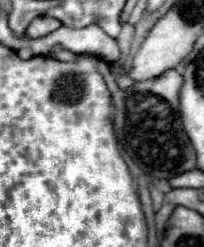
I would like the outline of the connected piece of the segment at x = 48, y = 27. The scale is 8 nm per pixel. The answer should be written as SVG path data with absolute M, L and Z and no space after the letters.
M40 16L40 18L34 18L34 20L30 22L30 26L26 28L26 36L28 36L28 38L42 38L42 36L54 32L54 30L60 28L60 26L62 26L60 20L54 20L54 18L50 18L50 16Z

